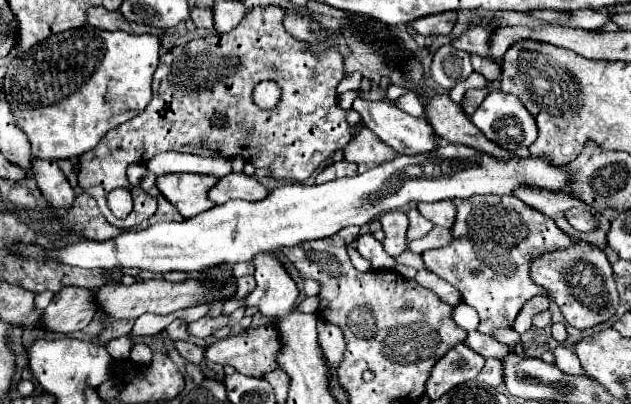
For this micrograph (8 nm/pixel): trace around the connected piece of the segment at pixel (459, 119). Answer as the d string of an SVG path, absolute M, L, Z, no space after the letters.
M433 95L429 101L425 101L425 115L435 133L447 143L477 147L479 151L485 151L485 155L497 155L497 159L515 159L515 153L509 153L497 147L497 143L485 139L485 135L481 135L481 131L477 131L477 127L473 127L469 117L461 111L461 107L447 95Z

